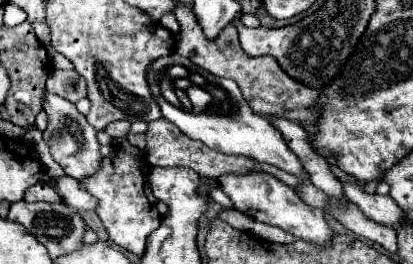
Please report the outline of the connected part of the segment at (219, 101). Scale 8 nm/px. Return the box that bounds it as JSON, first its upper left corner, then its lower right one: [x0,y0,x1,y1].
[148,53,308,177]

